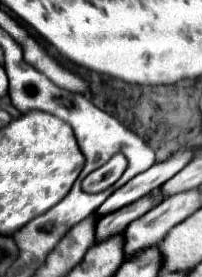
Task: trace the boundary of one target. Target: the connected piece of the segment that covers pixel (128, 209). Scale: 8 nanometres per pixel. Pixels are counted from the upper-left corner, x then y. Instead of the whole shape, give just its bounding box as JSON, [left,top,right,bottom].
[96,196,156,242]

